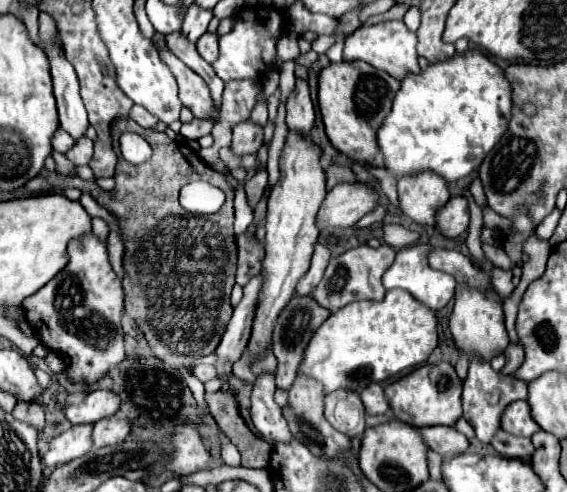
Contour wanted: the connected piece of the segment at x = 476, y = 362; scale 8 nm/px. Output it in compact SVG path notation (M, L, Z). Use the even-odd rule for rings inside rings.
M473 358L469 364L469 376L463 384L461 400L463 400L463 418L473 426L477 438L489 444L493 434L499 430L501 412L507 408L507 404L515 400L527 400L527 382L519 382L515 376L503 376L501 372L495 372L489 366L489 362Z

